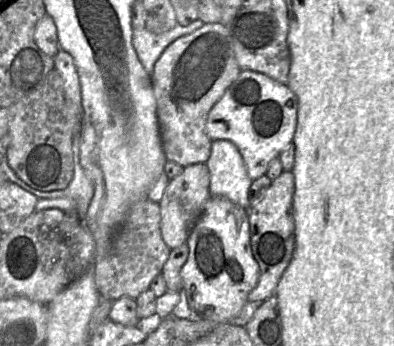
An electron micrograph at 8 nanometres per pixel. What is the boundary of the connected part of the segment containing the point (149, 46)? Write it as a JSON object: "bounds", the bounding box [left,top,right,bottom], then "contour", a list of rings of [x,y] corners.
{"bounds":[132,19,204,76],"contour":[[[197,19],[187,26],[177,24],[174,28],[161,34],[154,34],[146,28],[134,30],[132,33],[132,46],[138,56],[139,61],[148,75],[151,76],[155,62],[163,51],[177,38],[190,34],[202,27],[204,22]]]}

